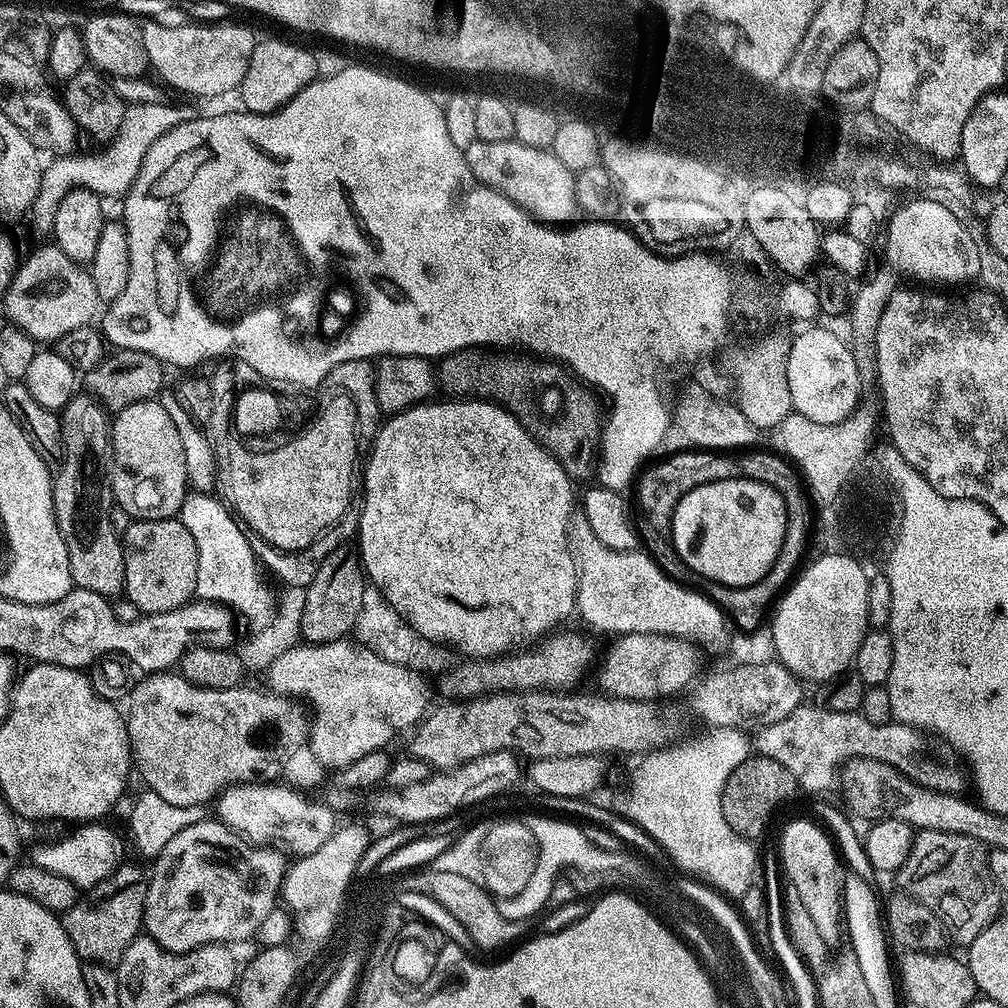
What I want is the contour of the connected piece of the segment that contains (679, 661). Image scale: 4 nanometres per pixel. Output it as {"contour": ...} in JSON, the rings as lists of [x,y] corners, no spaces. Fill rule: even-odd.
{"contour":[[[662,634],[617,635],[600,664],[599,691],[617,700],[655,700],[672,698],[688,683],[696,672],[697,649],[687,641]]]}

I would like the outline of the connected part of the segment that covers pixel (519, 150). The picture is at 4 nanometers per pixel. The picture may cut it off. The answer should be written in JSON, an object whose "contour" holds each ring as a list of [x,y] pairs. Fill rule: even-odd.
{"contour":[[[515,138],[506,142],[476,139],[469,148],[463,149],[463,153],[478,182],[498,190],[521,208],[527,209],[533,216],[556,224],[571,221],[571,216],[577,215],[574,174],[569,168],[562,166],[562,162],[558,162],[558,158],[551,150],[526,146]]]}

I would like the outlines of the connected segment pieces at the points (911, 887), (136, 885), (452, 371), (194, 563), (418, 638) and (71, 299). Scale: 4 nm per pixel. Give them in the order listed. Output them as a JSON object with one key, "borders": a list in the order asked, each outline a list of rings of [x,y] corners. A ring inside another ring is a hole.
{"borders":[[[[926,828],[912,838],[912,849],[906,862],[894,874],[899,887],[926,905],[943,922],[948,935],[961,946],[967,946],[1000,915],[1002,897],[990,874],[989,849],[980,840],[966,834],[950,834]]],[[[121,863],[102,883],[87,889],[70,910],[63,912],[64,929],[81,961],[109,966],[119,964],[122,954],[126,954],[126,946],[141,935],[149,879],[142,865]]],[[[463,348],[461,352],[452,352],[449,356],[443,357],[435,365],[434,380],[439,391],[441,388],[444,391],[443,395],[448,398],[464,398],[471,394],[477,400],[484,400],[484,394],[488,394],[490,388],[494,394],[498,394],[498,398],[502,398],[502,401],[508,400],[506,406],[510,406],[509,414],[566,469],[573,481],[580,482],[591,472],[593,475],[602,427],[602,412],[596,409],[595,399],[588,395],[582,402],[578,402],[578,406],[572,406],[570,426],[552,426],[548,418],[556,414],[558,408],[554,406],[556,402],[560,402],[560,398],[554,392],[550,392],[548,408],[546,408],[546,394],[542,396],[542,402],[532,402],[536,400],[536,396],[526,394],[528,390],[520,388],[524,386],[522,376],[526,372],[528,370],[524,366],[524,361],[521,364],[514,362],[514,354],[505,354],[503,358],[496,358],[496,350]]],[[[178,518],[132,520],[122,533],[125,558],[123,595],[141,614],[169,612],[189,603],[198,586],[198,548],[190,530]]],[[[375,590],[369,591],[362,598],[361,614],[356,622],[354,636],[359,643],[374,650],[374,654],[386,658],[386,662],[406,666],[421,674],[444,672],[447,668],[452,670],[458,664],[458,656],[453,649],[443,644],[433,644],[432,641],[422,638],[422,634],[418,634],[418,630],[409,626]]],[[[44,242],[39,247],[21,268],[13,271],[12,281],[2,296],[4,312],[11,323],[19,325],[37,342],[55,342],[70,334],[70,330],[89,327],[95,316],[97,319],[102,301],[85,265],[75,264],[55,243]]]]}

